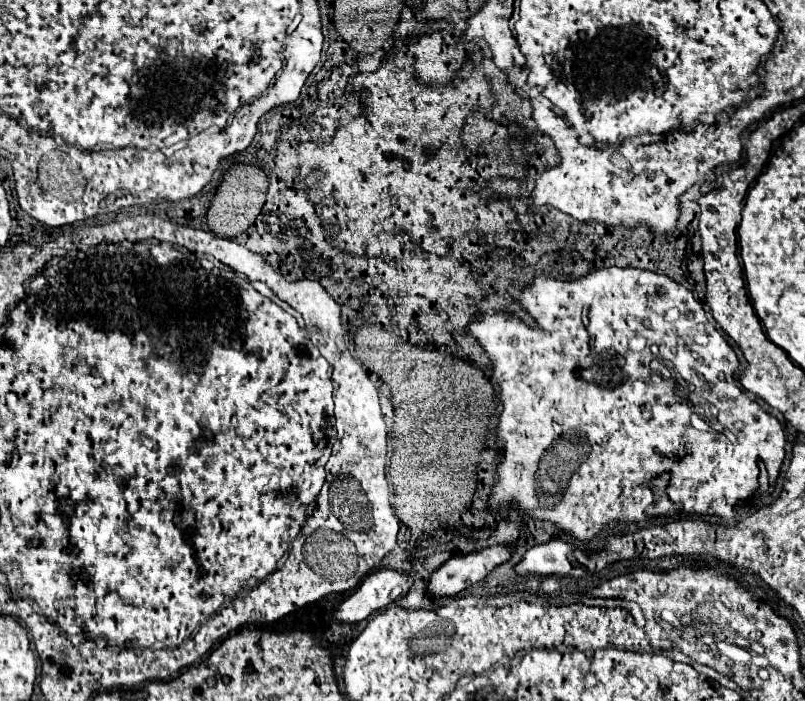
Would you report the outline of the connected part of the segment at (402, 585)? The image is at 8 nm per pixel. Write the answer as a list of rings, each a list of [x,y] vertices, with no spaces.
[[[379,569],[365,577],[355,593],[345,599],[333,613],[343,623],[357,623],[371,613],[385,609],[389,603],[401,599],[411,589],[409,575],[393,569]]]

